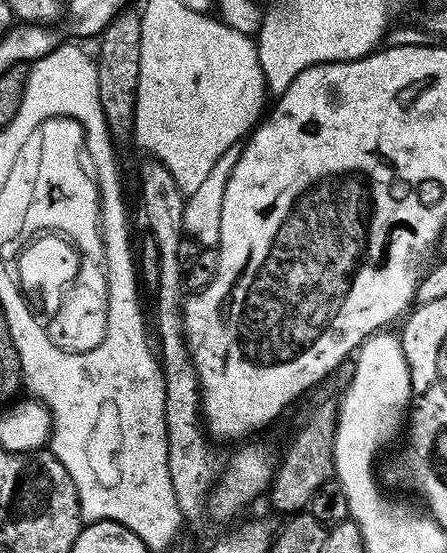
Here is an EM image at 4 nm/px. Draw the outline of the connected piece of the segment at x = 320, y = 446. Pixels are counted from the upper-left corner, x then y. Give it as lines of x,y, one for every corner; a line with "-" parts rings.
335,398
324,400
318,407
318,411
314,412
308,419
308,424
297,435
296,440
288,447
284,459
279,460
276,469
276,478
271,486
272,507
276,511
284,511
285,516
294,515
303,512
309,506
314,497
314,493
318,493
318,489
322,489
322,485
329,482
333,478
334,468
332,465
332,442
334,441
334,433
336,432
336,412
338,403

